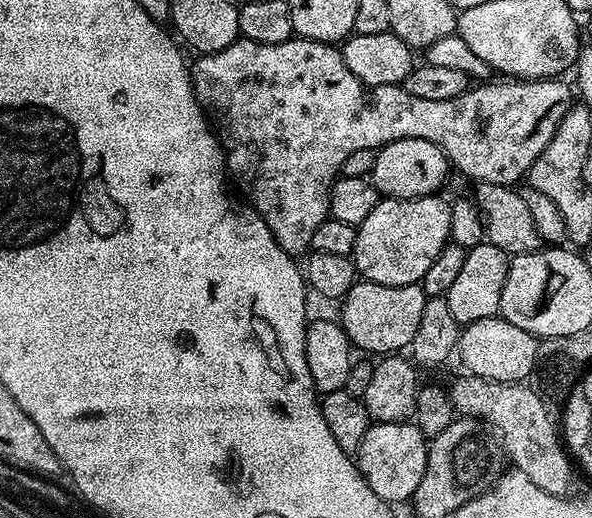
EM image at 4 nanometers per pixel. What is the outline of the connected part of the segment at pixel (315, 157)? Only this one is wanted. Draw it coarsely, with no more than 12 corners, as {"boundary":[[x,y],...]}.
{"boundary":[[240,37],[191,84],[228,176],[293,257],[357,149],[433,141],[510,187],[559,77],[425,101],[338,46]]}

